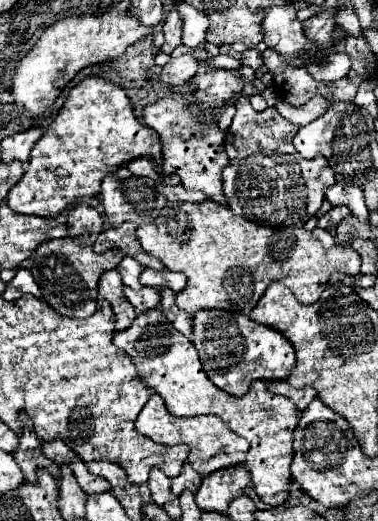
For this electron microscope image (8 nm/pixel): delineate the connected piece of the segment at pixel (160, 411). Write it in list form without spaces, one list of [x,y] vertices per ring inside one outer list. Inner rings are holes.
[[[158,394],[150,396],[150,400],[142,408],[142,412],[138,414],[138,418],[136,418],[136,430],[140,434],[148,436],[154,442],[160,442],[160,444],[186,444],[190,448],[188,462],[202,476],[206,476],[206,474],[210,474],[214,470],[232,466],[232,464],[244,464],[246,452],[248,452],[248,442],[242,436],[238,436],[236,432],[232,432],[222,422],[222,418],[218,418],[214,414],[208,414],[208,416],[192,416],[192,418],[172,416],[166,410],[164,400]]]

